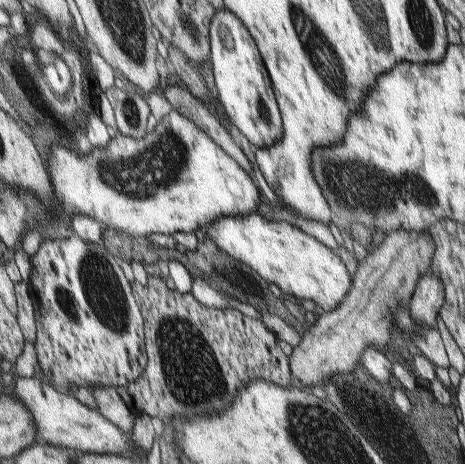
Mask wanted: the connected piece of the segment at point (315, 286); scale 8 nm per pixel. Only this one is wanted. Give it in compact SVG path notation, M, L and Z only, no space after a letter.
M257 211L246 216L221 217L203 232L222 252L250 266L287 296L294 296L298 301L312 300L324 311L336 310L351 288L353 276L340 256L286 221L267 220Z

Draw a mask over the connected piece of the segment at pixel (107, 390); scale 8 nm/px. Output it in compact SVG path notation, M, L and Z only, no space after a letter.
M94 386L94 388L90 388L90 392L96 401L97 411L106 420L110 420L114 426L124 430L130 437L136 416L129 409L129 406L124 404L124 400L120 398L115 387Z

